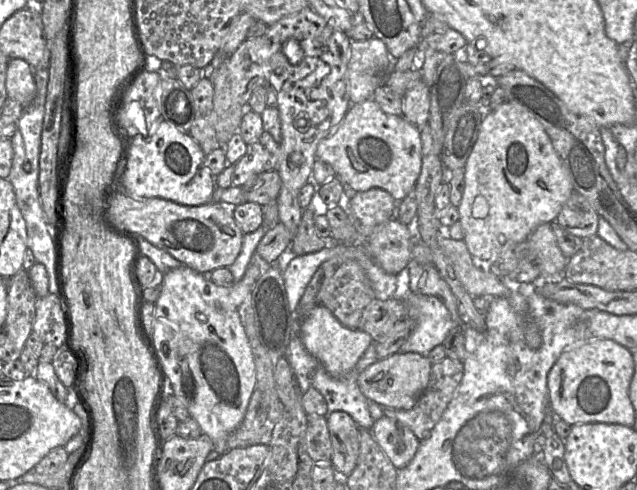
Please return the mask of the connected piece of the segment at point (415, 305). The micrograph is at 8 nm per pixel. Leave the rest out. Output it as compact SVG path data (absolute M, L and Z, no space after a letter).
M407 267L402 269L397 277L397 289L392 298L402 301L408 310L408 317L413 319L415 327L397 353L414 352L427 357L429 352L437 345L443 344L448 333L454 326L454 320L444 303L435 296L418 294L411 291L409 272Z

